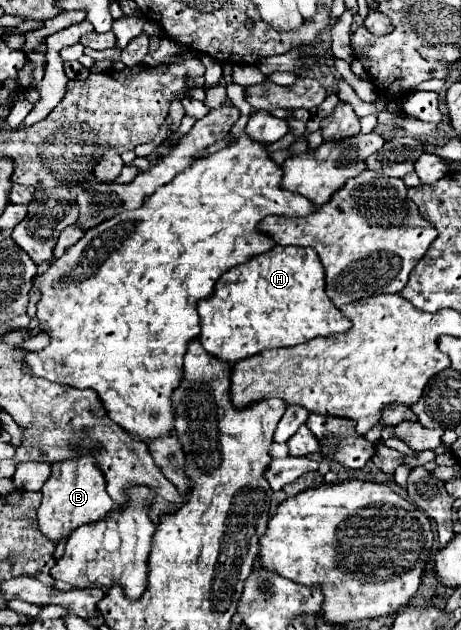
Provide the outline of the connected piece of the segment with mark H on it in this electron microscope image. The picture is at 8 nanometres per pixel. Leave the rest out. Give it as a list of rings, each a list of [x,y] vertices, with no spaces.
[[[282,247],[252,257],[250,261],[236,265],[222,273],[214,285],[214,293],[208,299],[198,301],[200,315],[200,341],[208,353],[226,363],[238,363],[258,351],[272,347],[294,347],[308,343],[314,337],[326,337],[330,333],[344,333],[352,327],[352,321],[334,307],[326,295],[324,267],[318,253],[312,247]]]

